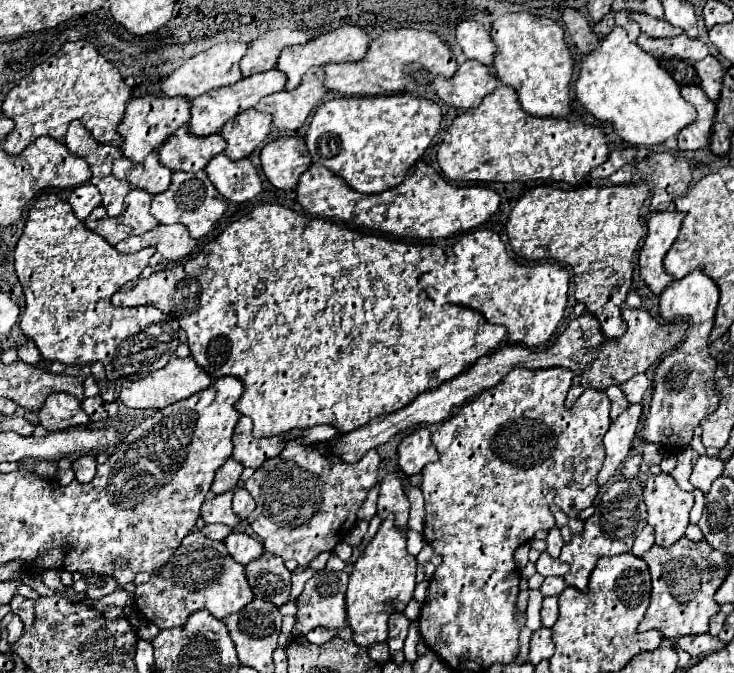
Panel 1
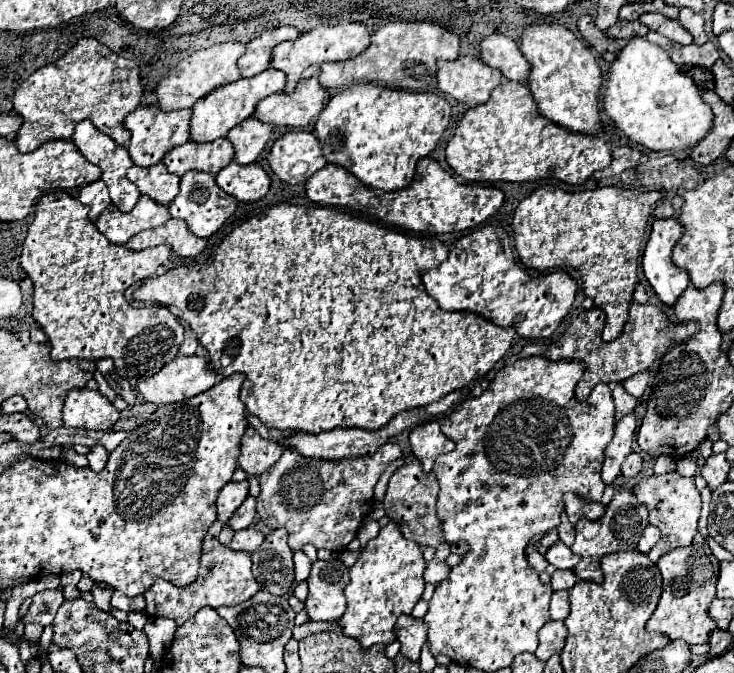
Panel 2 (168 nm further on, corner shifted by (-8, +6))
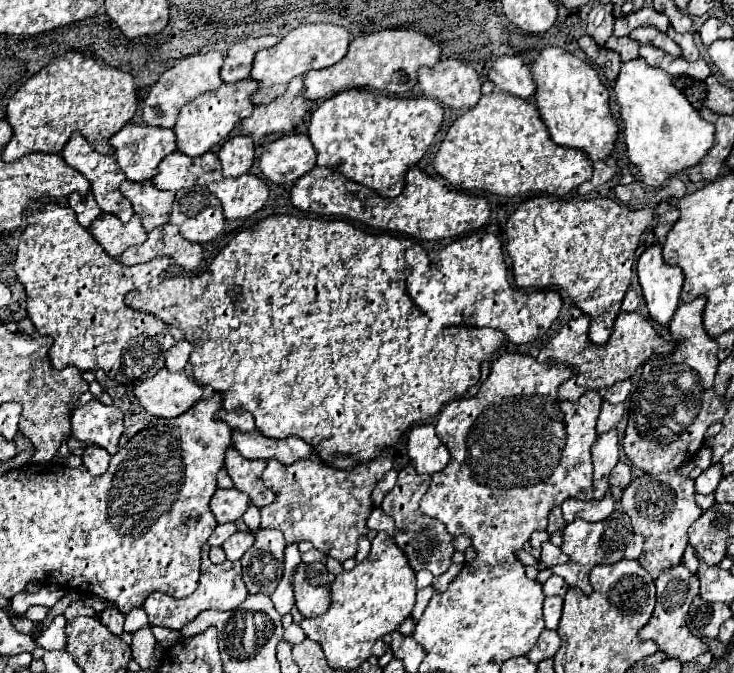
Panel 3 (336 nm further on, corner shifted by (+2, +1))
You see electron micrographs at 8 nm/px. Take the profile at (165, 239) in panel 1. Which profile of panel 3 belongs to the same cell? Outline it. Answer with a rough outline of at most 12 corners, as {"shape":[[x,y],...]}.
{"shape":[[164,224],[146,242],[130,246],[118,260],[124,266],[170,256],[192,272],[202,246],[184,240],[178,226]]}

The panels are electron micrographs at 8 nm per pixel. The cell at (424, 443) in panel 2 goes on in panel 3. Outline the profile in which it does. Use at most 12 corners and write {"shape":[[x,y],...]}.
{"shape":[[432,424],[408,432],[408,456],[418,474],[440,472],[448,448]]}

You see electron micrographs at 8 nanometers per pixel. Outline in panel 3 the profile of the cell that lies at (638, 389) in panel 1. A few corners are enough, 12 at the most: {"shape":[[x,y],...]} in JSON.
{"shape":[[630,380],[608,388],[606,402],[620,404],[632,390]]}

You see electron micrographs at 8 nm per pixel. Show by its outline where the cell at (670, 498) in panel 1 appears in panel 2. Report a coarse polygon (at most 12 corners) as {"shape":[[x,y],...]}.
{"shape":[[642,477],[632,493],[662,537],[652,563],[696,535],[702,499],[692,477]]}

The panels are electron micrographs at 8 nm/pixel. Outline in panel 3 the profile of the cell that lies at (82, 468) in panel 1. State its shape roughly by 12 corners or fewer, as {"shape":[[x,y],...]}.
{"shape":[[86,446],[82,460],[92,476],[108,468],[110,454],[100,446]]}

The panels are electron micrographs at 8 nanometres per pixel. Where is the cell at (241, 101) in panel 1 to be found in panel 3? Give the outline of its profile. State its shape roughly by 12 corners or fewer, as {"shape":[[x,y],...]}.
{"shape":[[254,78],[188,102],[174,126],[192,158],[252,114]]}

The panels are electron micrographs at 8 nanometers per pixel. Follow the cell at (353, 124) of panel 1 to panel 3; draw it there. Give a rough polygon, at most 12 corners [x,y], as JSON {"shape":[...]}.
{"shape":[[352,88],[308,136],[318,166],[394,198],[442,104]]}

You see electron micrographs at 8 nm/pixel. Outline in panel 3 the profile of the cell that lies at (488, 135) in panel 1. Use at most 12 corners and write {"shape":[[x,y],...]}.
{"shape":[[484,94],[434,158],[458,190],[566,196],[592,178],[534,102]]}

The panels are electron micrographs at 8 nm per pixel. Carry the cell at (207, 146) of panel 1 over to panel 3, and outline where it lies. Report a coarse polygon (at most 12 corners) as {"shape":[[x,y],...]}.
{"shape":[[178,150],[158,164],[160,190],[222,180],[216,154],[190,158]]}

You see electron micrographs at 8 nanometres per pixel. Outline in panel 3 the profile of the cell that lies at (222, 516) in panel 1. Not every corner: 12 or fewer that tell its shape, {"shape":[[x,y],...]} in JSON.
{"shape":[[218,488],[210,500],[218,524],[242,518],[248,494]]}

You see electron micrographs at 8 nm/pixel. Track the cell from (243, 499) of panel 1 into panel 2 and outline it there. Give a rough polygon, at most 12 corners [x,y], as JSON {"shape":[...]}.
{"shape":[[248,497],[228,521],[234,531],[256,519],[256,499]]}

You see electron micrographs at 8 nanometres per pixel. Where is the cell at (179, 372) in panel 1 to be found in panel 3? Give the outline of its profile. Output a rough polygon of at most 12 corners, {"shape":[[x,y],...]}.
{"shape":[[184,370],[135,385],[148,414],[174,418],[202,398]]}

